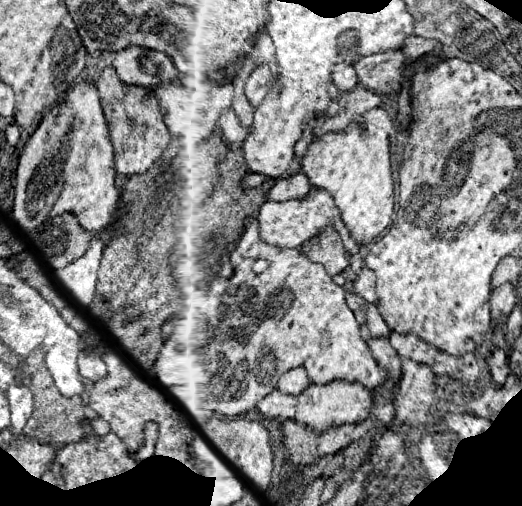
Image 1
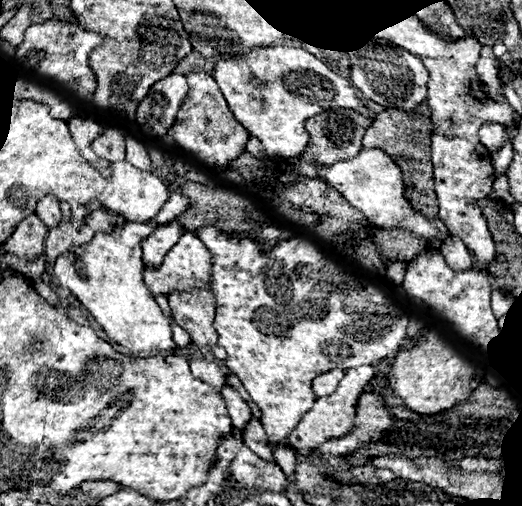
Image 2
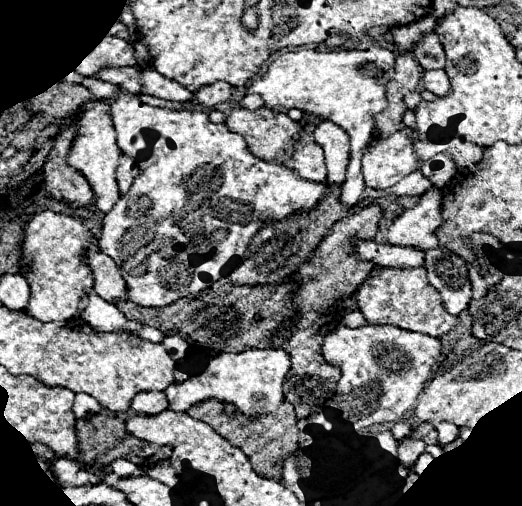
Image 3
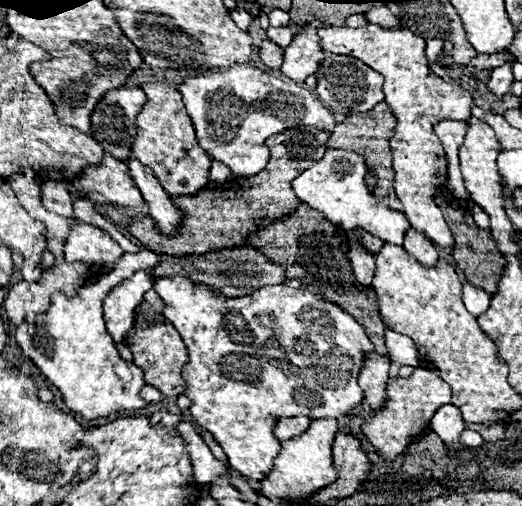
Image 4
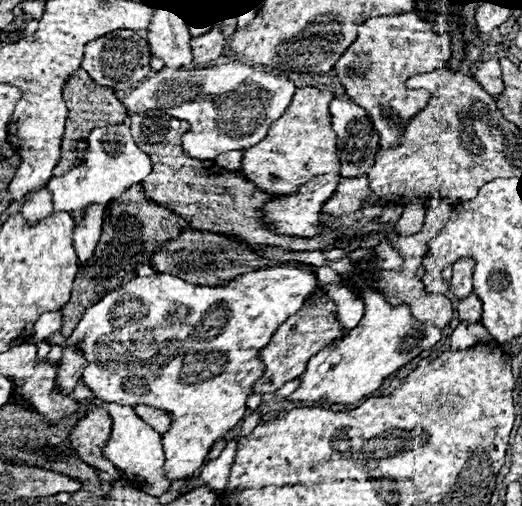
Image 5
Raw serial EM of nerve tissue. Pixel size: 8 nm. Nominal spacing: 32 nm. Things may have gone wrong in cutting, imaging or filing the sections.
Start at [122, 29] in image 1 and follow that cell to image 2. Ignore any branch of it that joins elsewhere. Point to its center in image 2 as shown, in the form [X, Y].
[144, 38]

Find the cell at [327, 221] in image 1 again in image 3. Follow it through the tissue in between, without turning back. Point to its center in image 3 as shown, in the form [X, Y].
[308, 161]

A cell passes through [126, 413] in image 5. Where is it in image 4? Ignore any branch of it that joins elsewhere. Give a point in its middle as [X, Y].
[307, 465]

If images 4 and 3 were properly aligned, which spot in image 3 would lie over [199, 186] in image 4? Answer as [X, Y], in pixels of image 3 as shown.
[359, 296]

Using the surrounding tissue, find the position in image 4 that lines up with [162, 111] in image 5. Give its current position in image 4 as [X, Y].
[296, 128]

